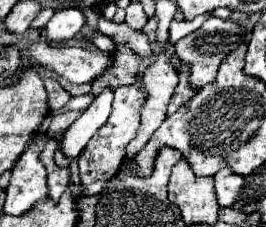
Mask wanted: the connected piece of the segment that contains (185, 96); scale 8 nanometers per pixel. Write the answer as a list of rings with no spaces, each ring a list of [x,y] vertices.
[[[172,56],[172,60],[174,60],[174,66],[176,66],[178,72],[180,72],[180,82],[178,82],[176,90],[174,90],[174,96],[172,96],[170,104],[168,104],[168,114],[174,114],[174,112],[176,112],[182,104],[186,104],[186,102],[192,98],[192,94],[196,92],[196,90],[192,90],[192,88],[188,86],[188,66],[182,64],[182,62],[178,60],[178,56]]]

